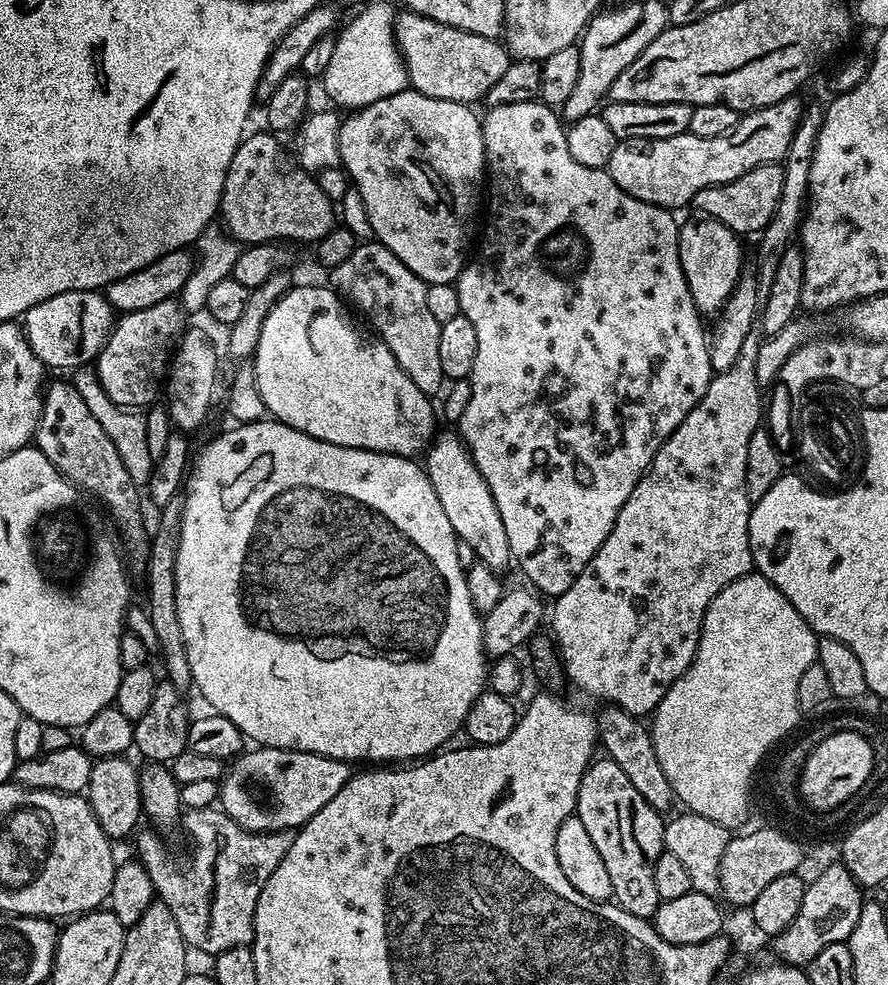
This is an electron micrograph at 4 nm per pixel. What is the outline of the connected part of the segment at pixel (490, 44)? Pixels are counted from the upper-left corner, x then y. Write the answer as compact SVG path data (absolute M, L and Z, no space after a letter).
M407 10L396 17L396 44L400 47L400 57L408 71L408 83L413 89L430 98L449 100L469 106L475 100L483 101L490 88L509 68L512 61L508 50L497 40L482 38L478 34L466 34L466 30L454 30L454 26L442 26L442 22L434 22L422 14Z

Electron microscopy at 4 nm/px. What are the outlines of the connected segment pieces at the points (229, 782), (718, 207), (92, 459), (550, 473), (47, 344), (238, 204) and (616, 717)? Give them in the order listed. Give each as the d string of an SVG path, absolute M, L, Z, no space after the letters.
M253 747L227 765L219 781L219 807L247 832L287 832L298 830L354 774L349 761L319 756L313 752L296 752L292 748Z
M780 164L754 166L754 170L742 174L742 178L734 178L734 182L698 190L698 194L694 194L691 207L697 208L700 211L697 213L701 217L722 222L731 232L759 234L770 222L770 218L782 198L783 177L784 169Z
M67 379L56 380L53 384L51 381L45 387L44 405L40 411L34 444L77 489L84 491L85 488L90 495L97 496L108 507L108 512L124 539L122 548L127 559L131 563L133 560L134 563L143 565L148 558L150 532L149 529L144 529L140 496L136 493L139 492L138 485L130 478L126 465L122 463L122 458L114 447L114 442L110 442L106 430L102 430L101 424L94 419L94 414L90 414L82 394L78 394L76 387Z
M539 99L494 105L486 112L482 116L482 138L488 229L480 240L476 257L465 263L459 278L454 281L460 315L470 318L478 338L478 355L474 357L474 370L470 377L470 402L466 410L462 410L458 435L468 448L474 466L478 466L478 474L486 478L486 486L506 526L515 567L524 571L525 578L529 580L525 581L537 593L555 598L574 586L574 578L582 574L590 558L594 558L602 542L606 542L622 506L626 506L626 498L630 498L634 486L638 486L666 438L678 430L682 418L686 418L702 394L706 394L714 375L708 353L710 340L706 332L704 336L705 321L694 306L694 298L690 298L686 274L682 274L680 224L672 217L675 215L657 204L635 200L620 189L607 170L574 162L565 121L557 113L556 117L552 113L555 111Z
M66 291L32 306L22 317L31 349L47 369L66 372L93 363L116 321L116 314L101 291Z
M271 131L245 135L228 167L222 190L219 219L229 236L241 245L320 240L337 227L338 212L334 201L322 192L317 177L294 166L284 157Z
M608 706L603 710L602 714L597 715L597 733L601 747L607 751L607 757L621 767L623 774L633 783L638 794L650 803L652 809L661 814L667 813L666 810L674 804L675 796L654 753L651 731L641 719L618 707Z

